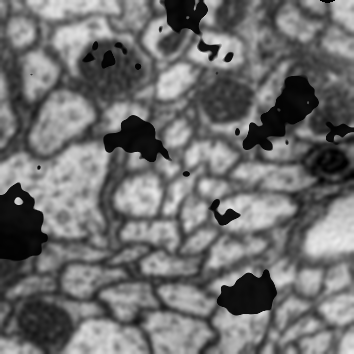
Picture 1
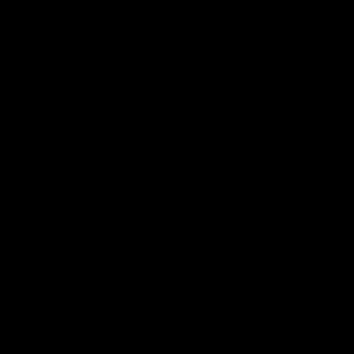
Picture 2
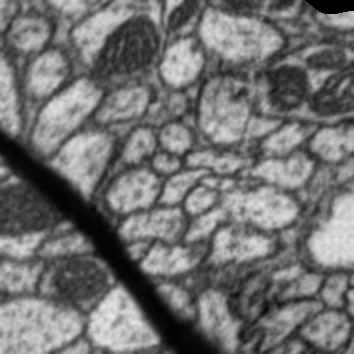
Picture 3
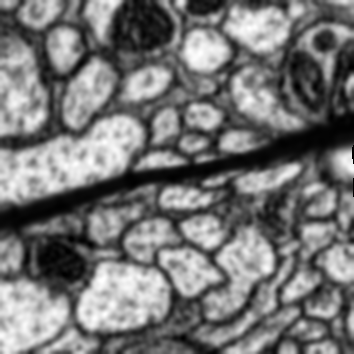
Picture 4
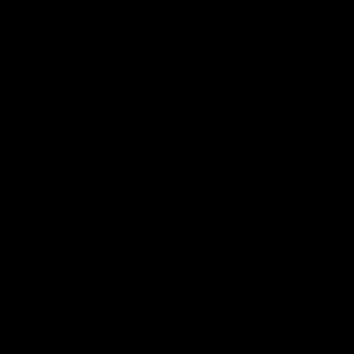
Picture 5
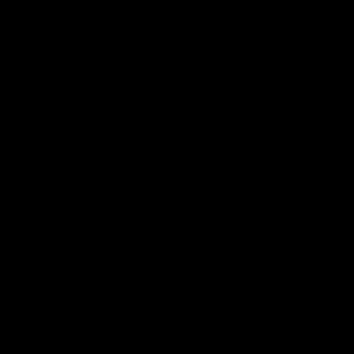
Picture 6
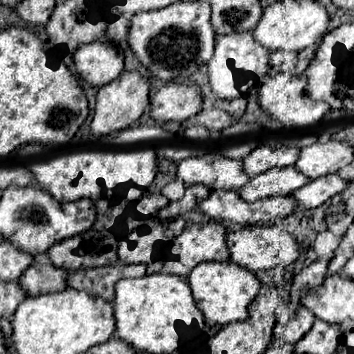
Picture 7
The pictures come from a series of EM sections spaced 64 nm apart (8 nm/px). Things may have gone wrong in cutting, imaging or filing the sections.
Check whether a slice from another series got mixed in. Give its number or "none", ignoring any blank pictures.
none

